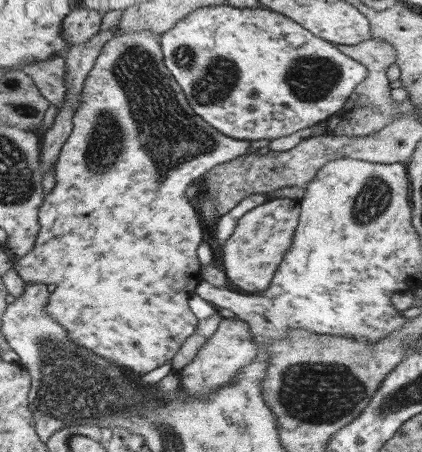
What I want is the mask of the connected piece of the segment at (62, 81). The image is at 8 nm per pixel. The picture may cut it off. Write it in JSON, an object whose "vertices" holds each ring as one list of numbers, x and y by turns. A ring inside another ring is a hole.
{"vertices":[[59,56,42,60,41,62,26,64,21,68,40,88,46,99,51,101,51,105,63,108,68,95,66,85,67,63]]}

